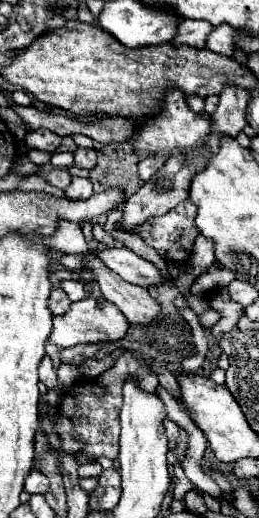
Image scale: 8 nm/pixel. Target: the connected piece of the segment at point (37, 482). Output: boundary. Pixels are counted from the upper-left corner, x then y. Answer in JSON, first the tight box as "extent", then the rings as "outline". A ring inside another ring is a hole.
{"extent":[24,469,50,493],"outline":[[[32,469],[32,473],[26,477],[24,491],[28,493],[46,493],[50,489],[50,483],[46,483],[46,475],[42,475],[38,469]]]}

